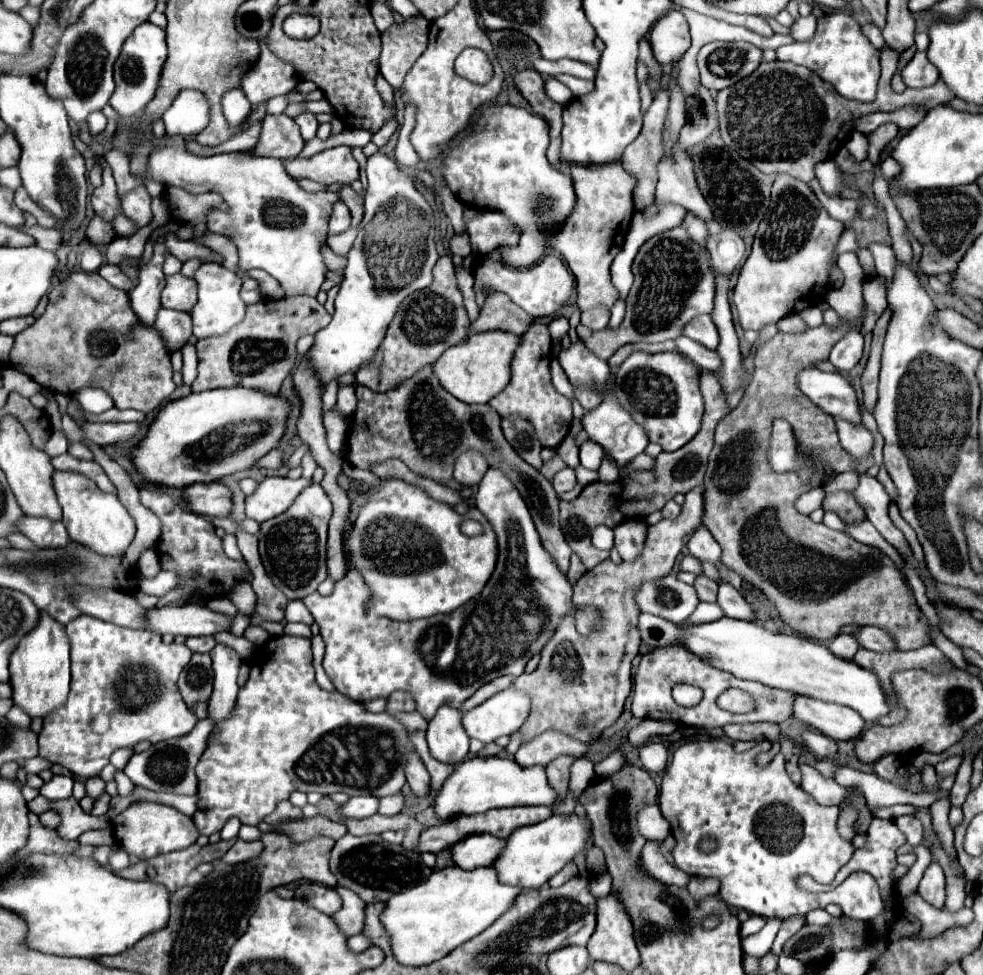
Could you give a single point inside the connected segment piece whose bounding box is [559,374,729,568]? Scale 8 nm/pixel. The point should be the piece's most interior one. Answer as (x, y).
(599, 503)

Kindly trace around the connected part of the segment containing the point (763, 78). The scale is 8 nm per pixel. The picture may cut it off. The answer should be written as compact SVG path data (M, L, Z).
M881 50L881 78L877 98L873 102L843 98L829 82L823 82L805 66L781 60L761 62L751 76L717 94L721 138L725 146L753 162L753 166L763 174L789 174L797 180L811 182L815 178L815 164L829 160L853 132L857 110L859 118L871 112L895 112L903 106L921 106L931 110L953 98L943 80L937 80L931 88L923 90L905 90L901 94L893 92L889 82L897 70L897 60L899 54Z

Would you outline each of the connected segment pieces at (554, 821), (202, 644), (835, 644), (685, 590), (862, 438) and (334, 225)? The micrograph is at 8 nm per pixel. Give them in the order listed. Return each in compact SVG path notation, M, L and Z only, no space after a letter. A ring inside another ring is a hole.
M553 814L545 822L523 826L511 832L507 836L505 846L501 854L495 858L491 868L497 872L497 878L501 884L519 886L523 890L529 888L541 888L549 882L551 876L555 876L567 862L573 860L573 856L585 848L587 842L587 822L573 816L557 816Z
M195 636L195 638L187 638L187 648L191 652L209 652L217 642L213 640L213 636Z
M835 636L831 640L831 644L827 646L831 650L831 654L843 658L843 660L853 660L853 656L857 654L857 642L853 640L853 636Z
M675 572L659 580L645 580L635 592L635 602L641 612L667 618L675 624L689 618L699 604L695 588L681 582Z
M839 416L835 418L835 424L837 424L841 446L849 454L853 454L857 458L863 458L863 456L871 454L871 450L873 450L873 436L871 436L871 432L865 426L853 424L849 420L841 420Z
M339 200L333 206L333 214L331 214L331 222L329 222L329 232L331 234L339 234L339 232L343 232L343 230L349 228L349 222L351 222L349 208Z

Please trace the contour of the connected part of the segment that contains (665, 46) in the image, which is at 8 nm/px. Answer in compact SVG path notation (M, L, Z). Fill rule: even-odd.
M671 10L661 16L647 34L655 60L665 66L681 58L689 48L689 28L681 12Z

